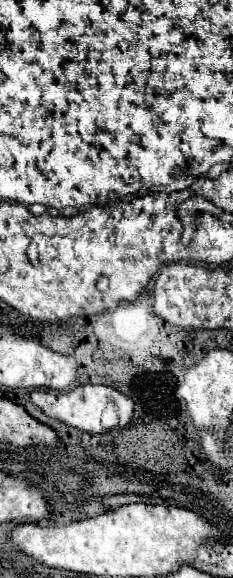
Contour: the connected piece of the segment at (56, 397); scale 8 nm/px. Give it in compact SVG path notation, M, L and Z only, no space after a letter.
M84 384L84 386L76 386L74 390L70 392L50 392L50 390L32 390L30 392L30 398L32 402L50 418L56 418L72 428L78 428L82 432L90 432L90 434L100 434L104 432L102 428L102 412L114 404L116 410L118 410L118 426L126 426L132 418L132 410L134 410L134 404L132 400L128 400L128 396L120 394L118 390L110 388L110 386L96 386L96 384Z

